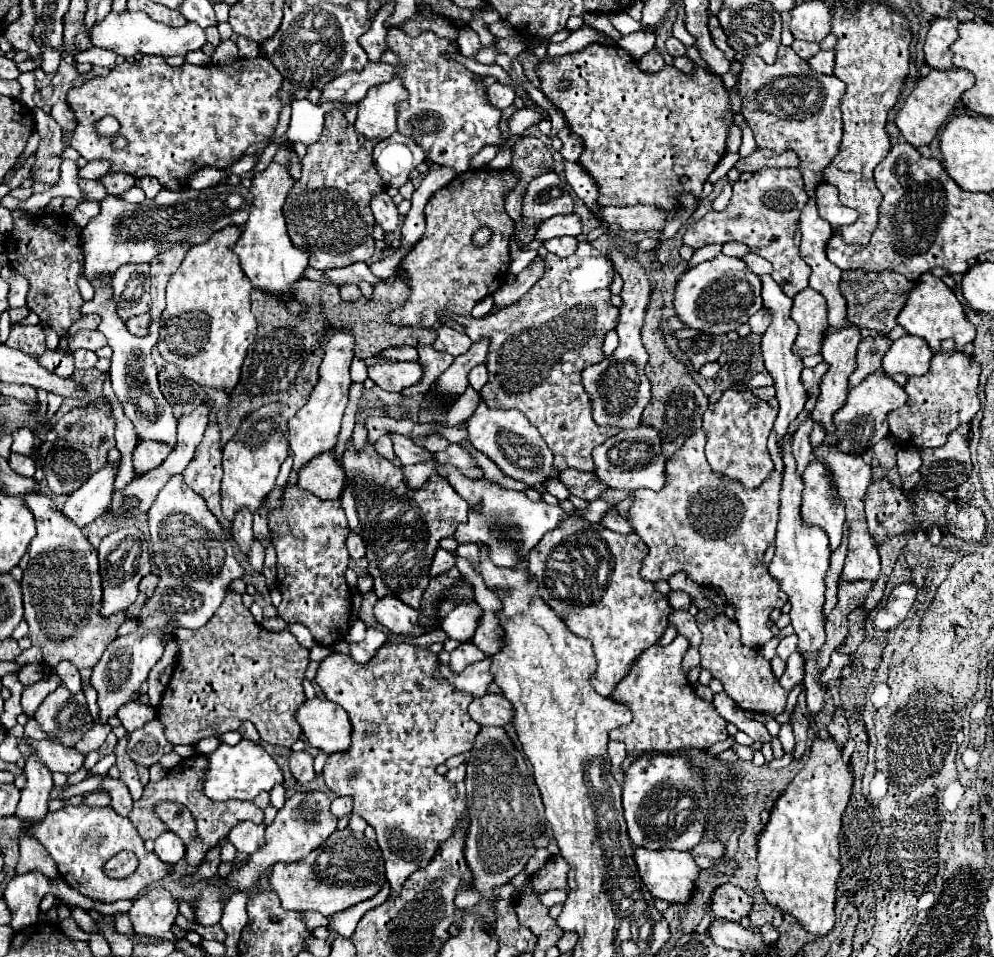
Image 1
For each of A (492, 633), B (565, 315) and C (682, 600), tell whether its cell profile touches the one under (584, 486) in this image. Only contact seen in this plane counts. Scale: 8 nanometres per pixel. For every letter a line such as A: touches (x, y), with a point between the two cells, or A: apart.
A: apart
B: touches (576, 470)
C: apart

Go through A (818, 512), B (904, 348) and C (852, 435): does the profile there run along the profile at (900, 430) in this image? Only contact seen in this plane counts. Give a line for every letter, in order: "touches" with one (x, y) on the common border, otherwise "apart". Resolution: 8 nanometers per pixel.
A: apart
B: touches (925, 372)
C: touches (896, 409)

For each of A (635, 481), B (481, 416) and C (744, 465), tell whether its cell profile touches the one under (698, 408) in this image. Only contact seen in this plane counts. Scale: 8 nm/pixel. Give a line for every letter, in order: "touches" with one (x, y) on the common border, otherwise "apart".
A: touches (659, 435)
B: apart
C: touches (702, 415)

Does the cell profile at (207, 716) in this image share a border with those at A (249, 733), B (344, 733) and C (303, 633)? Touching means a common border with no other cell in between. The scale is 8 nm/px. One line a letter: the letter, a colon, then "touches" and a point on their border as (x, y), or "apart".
A: touches (254, 726)
B: touches (296, 719)
C: touches (297, 640)

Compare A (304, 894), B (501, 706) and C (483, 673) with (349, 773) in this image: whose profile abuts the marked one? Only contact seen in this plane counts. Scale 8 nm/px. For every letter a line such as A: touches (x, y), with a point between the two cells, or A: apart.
A: touches (382, 858)
B: touches (470, 715)
C: touches (457, 688)

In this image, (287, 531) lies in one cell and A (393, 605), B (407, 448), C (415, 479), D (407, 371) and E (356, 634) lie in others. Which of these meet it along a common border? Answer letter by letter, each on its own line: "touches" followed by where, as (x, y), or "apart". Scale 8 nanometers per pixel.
A: apart
B: apart
C: apart
D: apart
E: touches (348, 629)

